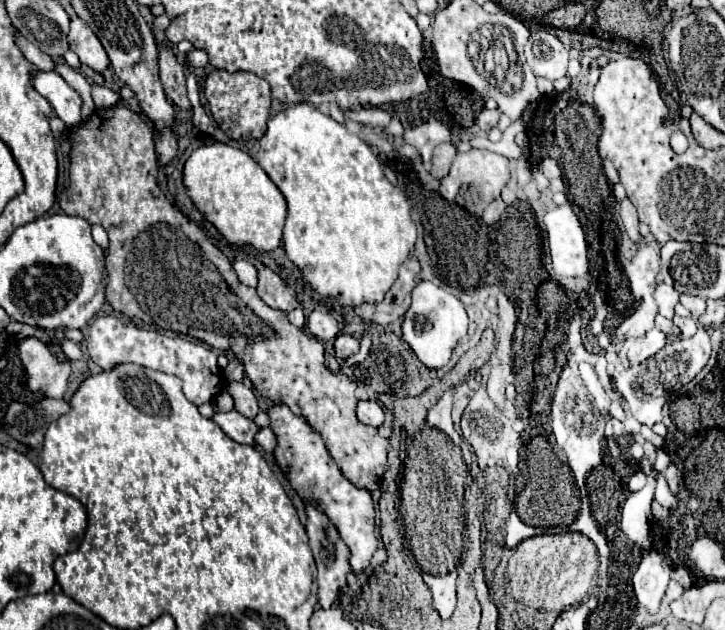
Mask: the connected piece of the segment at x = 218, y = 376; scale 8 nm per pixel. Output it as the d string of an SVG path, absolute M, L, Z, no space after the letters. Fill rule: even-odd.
M102 315L90 321L86 341L88 341L90 359L106 371L114 369L120 363L136 363L154 371L172 373L180 377L184 383L184 395L194 405L210 403L224 387L224 377L216 363L216 357L218 357L216 351L208 349L200 341L186 341L176 335L168 337L156 331L138 329L132 323L122 323L120 319L108 317L108 315Z

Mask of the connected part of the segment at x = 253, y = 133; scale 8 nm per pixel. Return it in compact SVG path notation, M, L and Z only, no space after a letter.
M212 71L204 81L204 95L210 105L210 113L218 127L234 141L260 139L266 133L266 121L270 117L270 85L254 73L228 73Z

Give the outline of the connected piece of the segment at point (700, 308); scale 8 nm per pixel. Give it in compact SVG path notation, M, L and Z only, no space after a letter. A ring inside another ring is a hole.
M681 294L679 302L694 315L694 317L700 317L704 311L706 311L706 301L700 299L698 296Z

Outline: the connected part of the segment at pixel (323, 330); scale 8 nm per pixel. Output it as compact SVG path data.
M312 311L310 317L306 319L306 329L310 335L314 335L320 341L334 339L338 333L338 323L336 319L326 313L326 311Z

